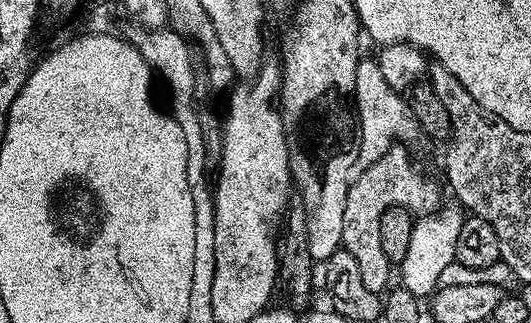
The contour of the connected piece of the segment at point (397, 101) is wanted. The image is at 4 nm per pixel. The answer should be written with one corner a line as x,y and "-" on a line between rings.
359,60
356,67
356,83
354,84
353,104
356,106
358,118
358,165
365,167
376,163
380,155
390,150
391,145
399,139
406,139
412,129
409,104
404,100
403,94
398,93
380,75
380,67
377,60

